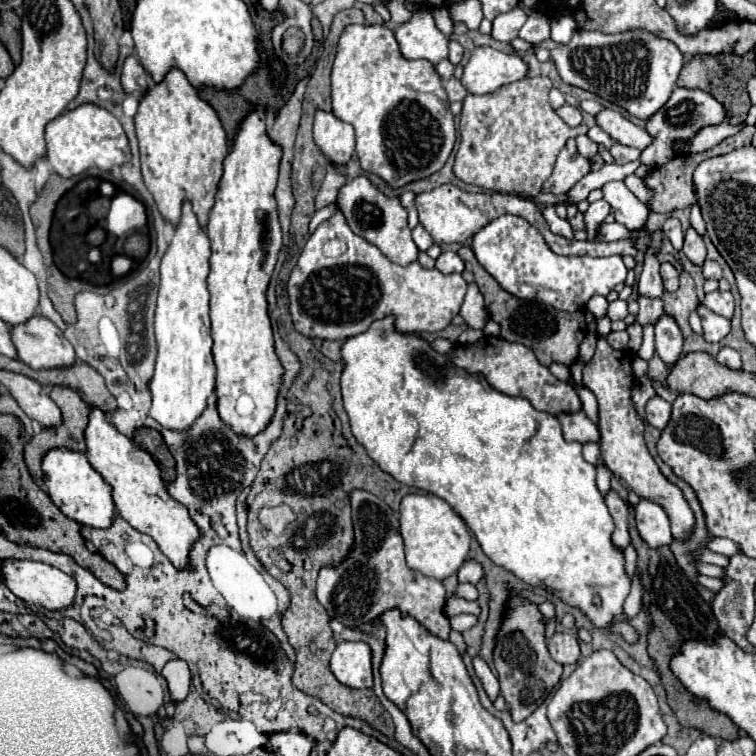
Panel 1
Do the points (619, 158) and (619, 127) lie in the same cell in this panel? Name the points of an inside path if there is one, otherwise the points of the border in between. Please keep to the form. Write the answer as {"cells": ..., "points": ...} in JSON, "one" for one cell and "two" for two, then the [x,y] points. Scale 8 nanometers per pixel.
{"cells":"two","points":[[615,141],[619,142],[620,144],[624,144],[624,146],[639,148],[642,151]]}

